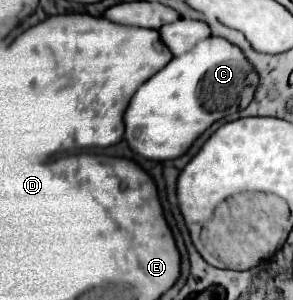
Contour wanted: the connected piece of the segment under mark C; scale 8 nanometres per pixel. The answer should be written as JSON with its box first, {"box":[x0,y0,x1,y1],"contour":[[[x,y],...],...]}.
{"box":[124,37,258,161],"contour":[[[206,37],[186,49],[184,55],[174,57],[164,69],[152,75],[128,103],[124,113],[124,139],[128,141],[130,149],[146,159],[152,161],[168,161],[184,155],[188,147],[194,143],[198,135],[202,135],[212,123],[228,115],[230,111],[242,111],[250,101],[258,85],[258,75],[252,65],[244,59],[242,51],[220,37]]]}

